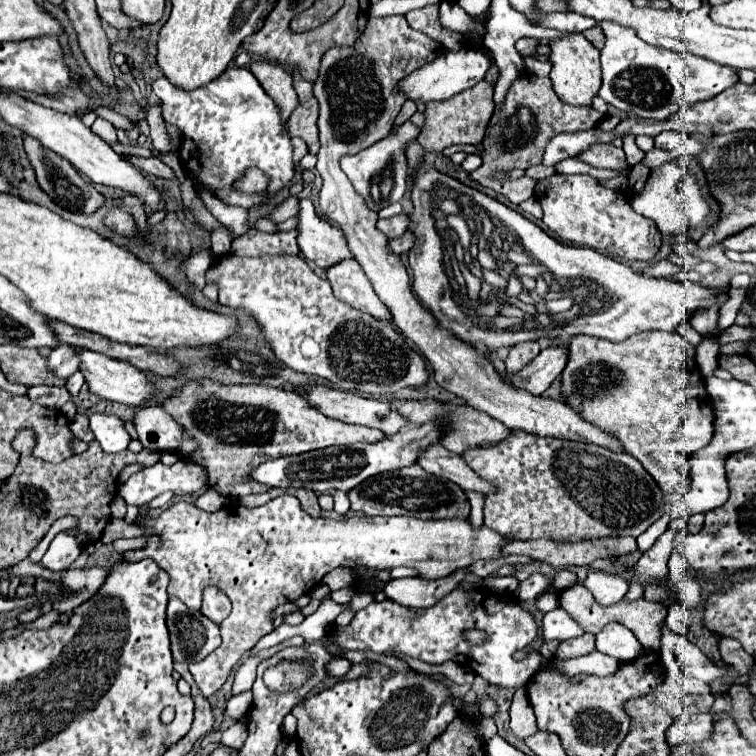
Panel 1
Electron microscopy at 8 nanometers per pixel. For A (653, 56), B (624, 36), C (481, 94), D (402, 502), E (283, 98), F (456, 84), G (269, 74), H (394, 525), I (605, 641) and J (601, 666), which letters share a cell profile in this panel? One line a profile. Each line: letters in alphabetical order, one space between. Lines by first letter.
A B
C
D
E G
F
H
I
J

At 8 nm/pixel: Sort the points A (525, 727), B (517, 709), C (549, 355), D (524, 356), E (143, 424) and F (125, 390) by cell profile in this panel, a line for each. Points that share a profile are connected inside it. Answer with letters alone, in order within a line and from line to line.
A B
C
D
E
F

